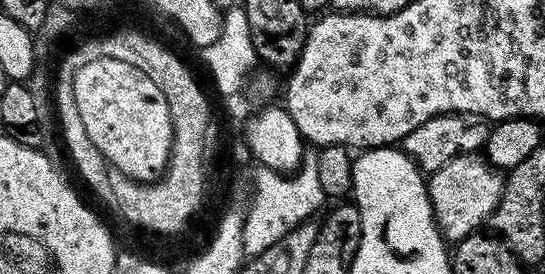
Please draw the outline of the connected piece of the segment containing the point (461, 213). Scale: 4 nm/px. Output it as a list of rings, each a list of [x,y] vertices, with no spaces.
[[[478,154],[457,156],[452,158],[452,162],[440,166],[440,170],[429,173],[426,192],[430,196],[434,221],[438,224],[438,232],[442,239],[457,242],[479,231],[497,210],[502,197],[503,183],[503,173],[491,168]]]

